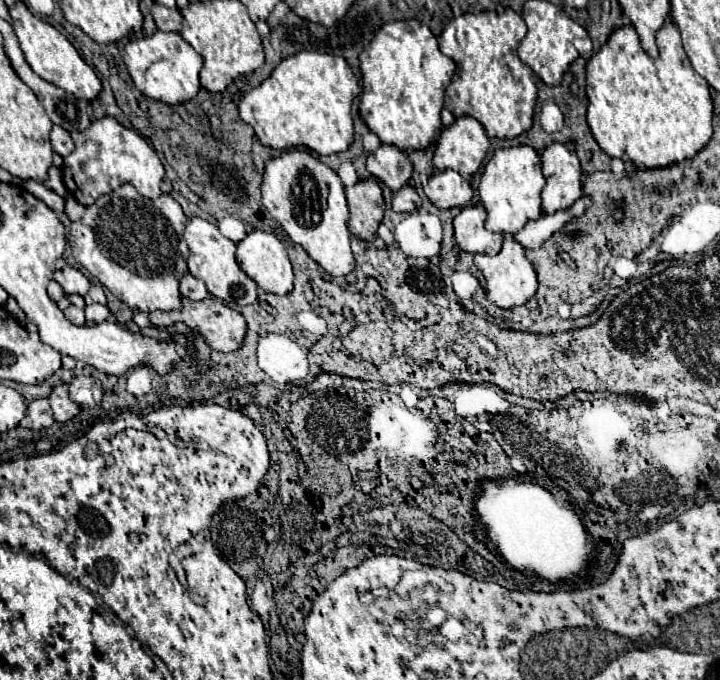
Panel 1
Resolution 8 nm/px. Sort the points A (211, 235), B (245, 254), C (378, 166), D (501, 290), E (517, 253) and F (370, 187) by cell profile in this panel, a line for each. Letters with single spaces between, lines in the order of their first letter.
A
B
C
D E
F

